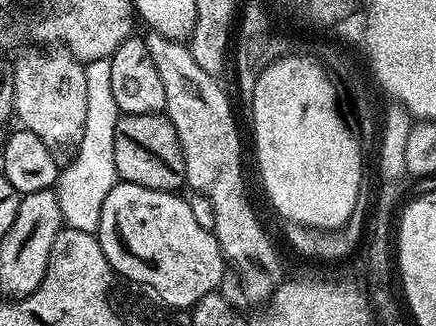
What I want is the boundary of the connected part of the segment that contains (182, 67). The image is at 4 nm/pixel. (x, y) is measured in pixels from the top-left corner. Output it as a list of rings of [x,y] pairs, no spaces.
[[[157,35],[147,36],[145,43],[156,63],[156,71],[160,71],[160,83],[164,83],[165,116],[176,127],[184,151],[186,185],[193,192],[208,195],[208,203],[216,211],[212,232],[218,238],[223,258],[239,273],[248,301],[264,303],[284,280],[282,261],[246,198],[246,185],[242,182],[242,141],[238,138],[230,101],[218,86],[219,78],[208,75],[193,59],[189,44]]]

